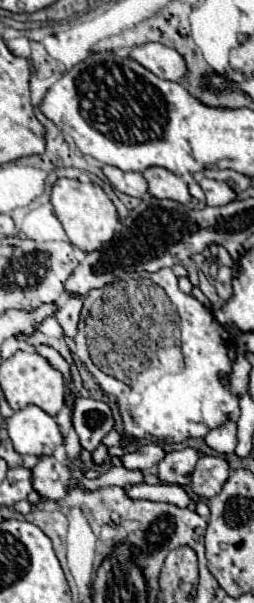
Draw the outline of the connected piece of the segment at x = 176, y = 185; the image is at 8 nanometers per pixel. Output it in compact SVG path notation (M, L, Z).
M145 169L141 175L147 181L147 191L151 197L173 199L179 203L187 203L191 199L187 183L181 177L169 173L167 169Z

